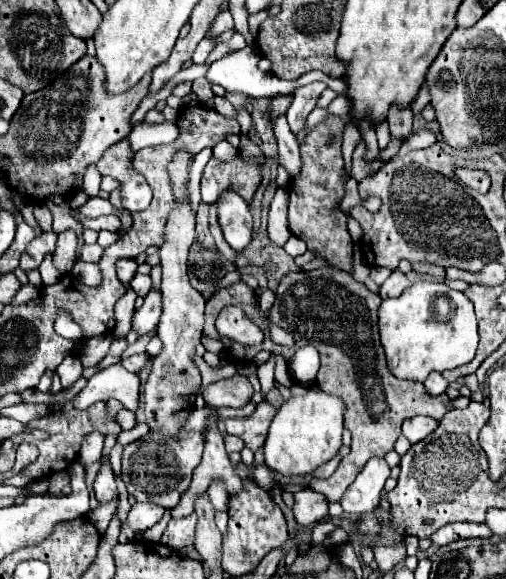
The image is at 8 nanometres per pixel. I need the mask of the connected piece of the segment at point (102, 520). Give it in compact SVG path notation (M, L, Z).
M118 500L100 502L100 504L90 512L88 518L90 518L90 522L94 522L94 526L96 526L96 530L98 530L100 534L106 532L108 522L112 520L112 516L114 516L114 512L116 512L116 506L118 506Z

